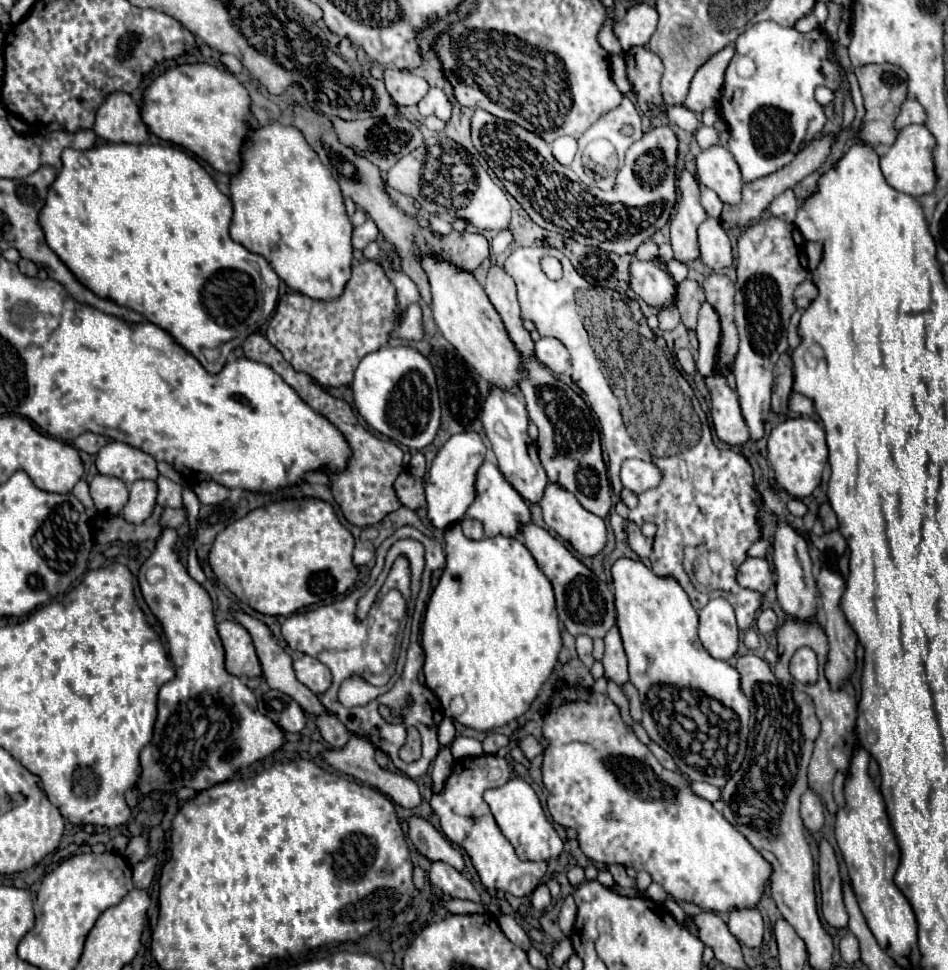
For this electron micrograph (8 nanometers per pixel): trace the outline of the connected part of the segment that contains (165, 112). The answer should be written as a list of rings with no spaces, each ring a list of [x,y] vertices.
[[[186,63],[166,69],[146,87],[140,115],[154,135],[192,151],[216,171],[230,175],[240,169],[240,149],[248,135],[248,109],[250,97],[230,71],[208,63]]]

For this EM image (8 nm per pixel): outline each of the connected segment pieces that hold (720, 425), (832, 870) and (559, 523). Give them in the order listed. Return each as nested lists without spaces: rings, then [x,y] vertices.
[[[712,371],[706,377],[706,387],[712,397],[710,413],[718,439],[728,445],[744,445],[750,439],[750,433],[740,413],[738,395],[726,385],[726,377],[718,371]]]
[[[828,841],[820,843],[820,863],[818,863],[818,881],[822,893],[822,915],[830,927],[844,929],[848,927],[848,913],[842,901],[842,877],[840,867],[834,857],[834,849]]]
[[[548,483],[546,491],[544,491],[544,499],[540,501],[540,507],[542,507],[542,513],[544,513],[546,525],[552,531],[556,531],[564,541],[568,541],[580,555],[596,557],[606,547],[608,537],[606,537],[604,519],[600,519],[598,515],[592,515],[590,511],[586,511],[570,491],[562,489],[556,483]]]

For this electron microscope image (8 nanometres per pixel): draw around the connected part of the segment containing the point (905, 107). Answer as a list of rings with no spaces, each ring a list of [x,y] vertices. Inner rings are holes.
[[[906,99],[900,107],[900,113],[898,117],[894,119],[894,127],[896,129],[902,129],[906,125],[912,125],[912,123],[918,123],[922,125],[926,121],[926,113],[922,109],[922,105],[918,101],[912,101],[912,99]]]

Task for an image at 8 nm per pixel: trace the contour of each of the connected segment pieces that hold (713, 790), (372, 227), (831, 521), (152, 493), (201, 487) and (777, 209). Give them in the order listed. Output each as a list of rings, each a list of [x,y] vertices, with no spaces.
[[[692,783],[692,791],[704,799],[708,799],[710,803],[714,803],[716,799],[720,799],[720,789],[710,785],[710,783]]]
[[[366,219],[364,225],[360,227],[354,227],[354,233],[352,233],[352,245],[354,249],[362,249],[364,245],[368,245],[370,241],[376,241],[378,237],[378,227],[372,219]]]
[[[824,503],[822,507],[820,507],[820,519],[822,519],[822,523],[824,523],[824,531],[834,531],[836,527],[838,527],[838,521],[836,521],[836,515],[834,515],[834,511],[832,511],[832,507],[828,505],[828,503]]]
[[[136,481],[130,487],[130,499],[122,511],[122,517],[128,523],[142,523],[150,517],[156,505],[156,483],[154,481]]]
[[[202,481],[202,483],[198,483],[194,487],[194,493],[198,495],[200,503],[204,503],[204,505],[212,503],[214,505],[214,503],[226,501],[228,495],[230,495],[230,489],[220,485],[220,483],[216,483],[216,481]]]
[[[792,189],[784,191],[782,195],[778,195],[772,203],[770,203],[770,213],[776,215],[778,219],[784,219],[788,223],[792,223],[796,219],[796,213],[798,213],[798,201],[792,193]]]

